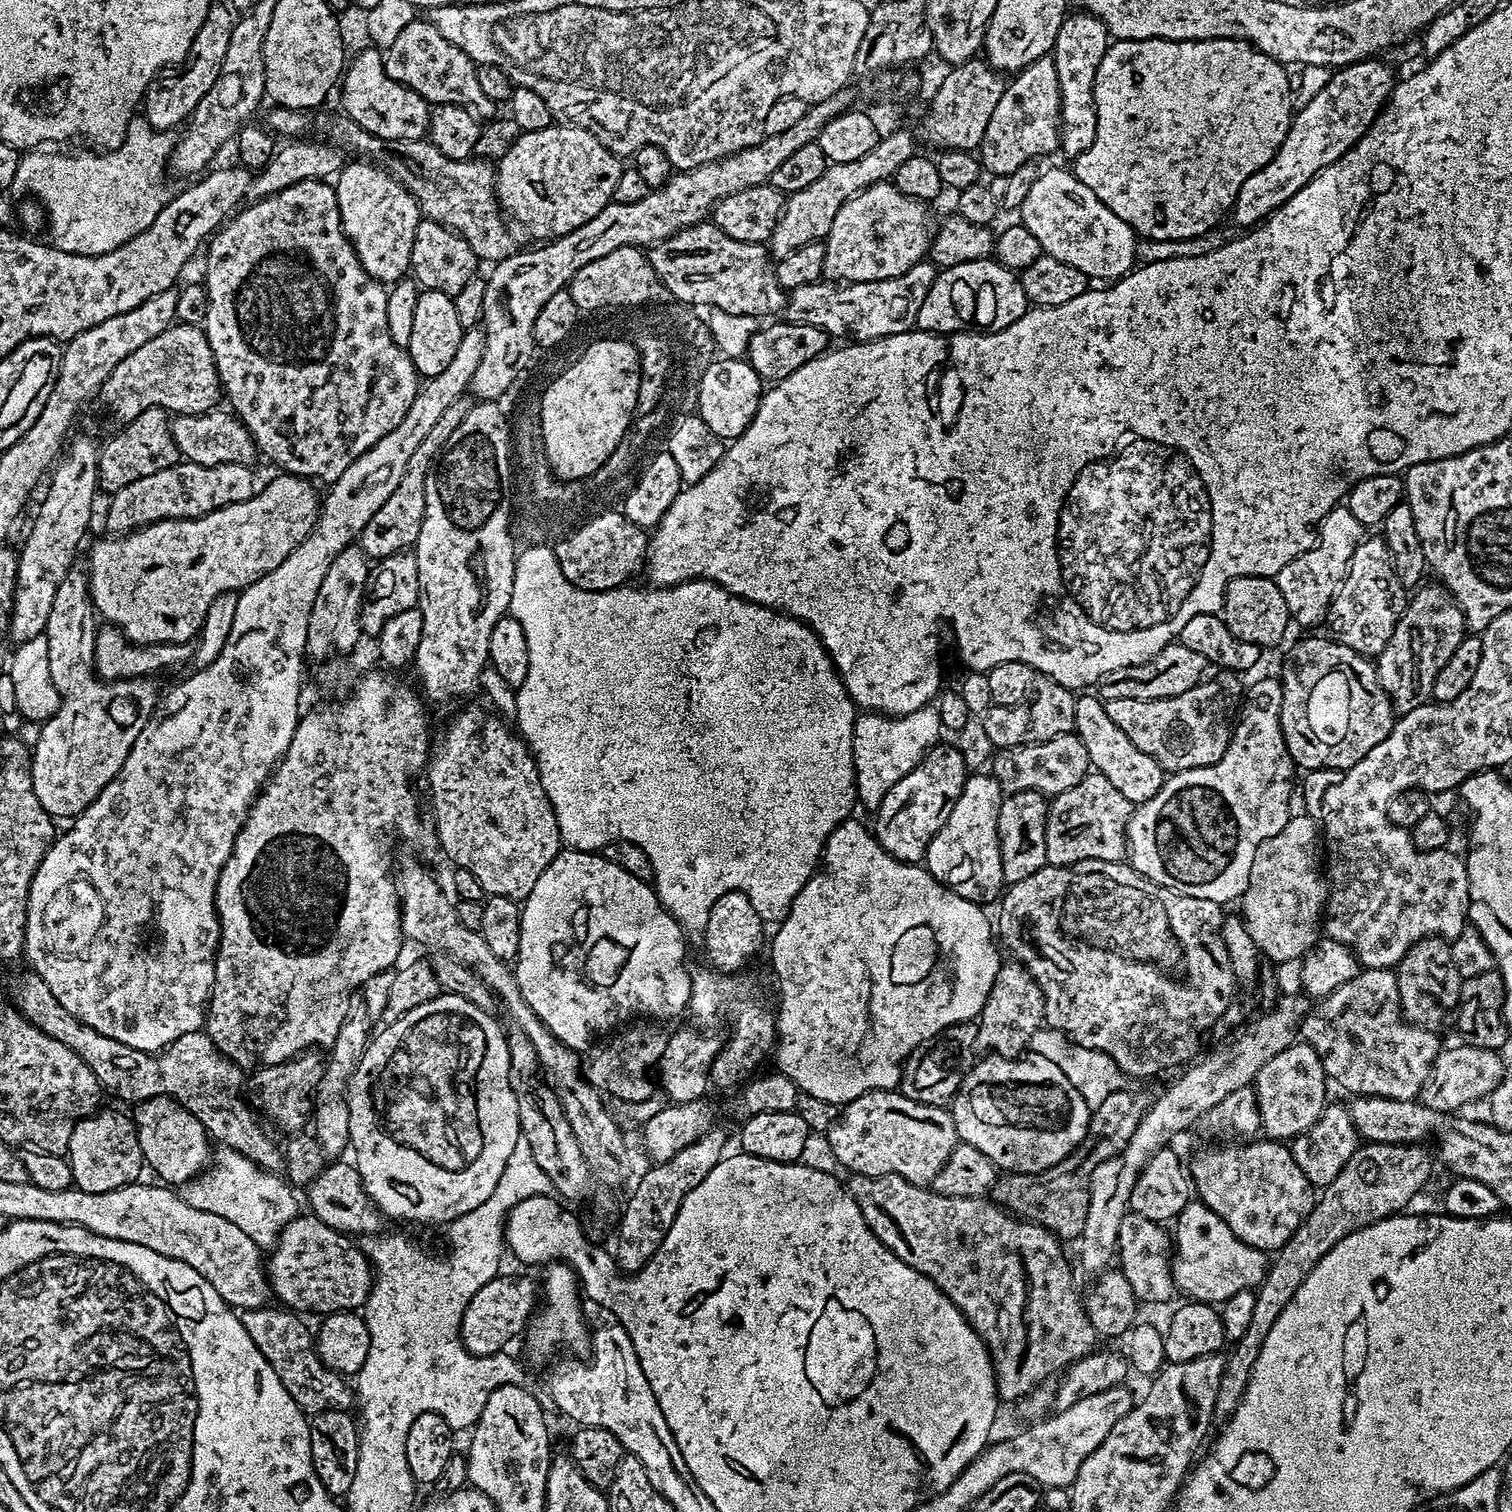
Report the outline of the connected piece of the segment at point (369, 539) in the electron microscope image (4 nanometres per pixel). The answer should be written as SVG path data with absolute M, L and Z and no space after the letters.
M465 394L458 397L450 406L446 406L445 412L438 417L438 422L434 422L426 438L414 450L414 455L410 457L409 464L406 465L406 474L402 474L402 482L398 482L398 487L390 498L386 498L386 503L370 522L360 531L358 546L363 550L365 556L373 561L379 562L386 556L392 556L395 552L402 552L411 549L418 538L418 530L422 530L422 518L426 514L426 482L434 465L444 450L444 444L450 442L450 434L462 426L462 418L470 414L474 403L471 395Z

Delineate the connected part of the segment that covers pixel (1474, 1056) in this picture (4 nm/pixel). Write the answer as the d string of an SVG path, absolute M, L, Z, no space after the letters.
M1467 1042L1461 1045L1461 1048L1445 1047L1432 1063L1428 1081L1419 1094L1419 1099L1427 1108L1449 1114L1459 1113L1471 1100L1491 1097L1494 1089L1504 1081L1506 1069L1499 1051L1486 1050Z

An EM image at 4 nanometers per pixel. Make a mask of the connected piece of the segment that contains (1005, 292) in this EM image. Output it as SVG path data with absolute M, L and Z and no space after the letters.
M994 258L962 262L937 271L930 294L918 310L916 328L922 332L951 334L969 330L997 332L1022 318L1030 305L1019 275Z

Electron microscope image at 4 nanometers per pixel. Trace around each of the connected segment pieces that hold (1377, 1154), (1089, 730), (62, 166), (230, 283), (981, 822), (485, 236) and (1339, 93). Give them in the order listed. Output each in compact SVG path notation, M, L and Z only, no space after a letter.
M1365 1143L1356 1149L1355 1154L1342 1166L1342 1174L1327 1184L1313 1203L1310 1214L1294 1230L1290 1239L1277 1248L1268 1265L1266 1278L1255 1289L1254 1315L1246 1334L1238 1338L1227 1349L1224 1359L1222 1382L1218 1382L1218 1398L1214 1402L1213 1421L1224 1425L1234 1414L1242 1394L1246 1394L1246 1382L1250 1382L1250 1370L1254 1370L1254 1362L1258 1362L1258 1353L1262 1350L1262 1342L1266 1342L1266 1334L1274 1322L1278 1322L1278 1314L1286 1310L1286 1302L1298 1294L1298 1286L1306 1282L1310 1270L1318 1266L1318 1262L1342 1238L1362 1230L1388 1216L1403 1213L1404 1208L1424 1188L1428 1175L1432 1172L1434 1156L1427 1152L1427 1147L1420 1144L1377 1144Z
M1088 694L1076 697L1074 732L1080 737L1082 746L1086 746L1089 765L1101 772L1134 806L1145 804L1147 800L1154 798L1154 794L1158 794L1158 790L1162 790L1166 779L1164 768L1158 766L1158 762L1154 762L1150 754L1142 754L1142 750L1138 750L1138 746L1134 746L1134 742L1130 742L1130 738L1126 738L1126 734L1122 734L1122 730L1118 730L1118 726L1114 726L1110 718L1106 718L1104 701L1099 695L1084 695Z
M133 118L122 146L97 154L92 150L67 156L60 150L28 150L21 155L11 191L31 198L44 209L47 239L53 248L70 254L106 254L142 234L158 218L170 199L164 184L173 137L152 128L147 120Z
M303 180L272 196L253 199L251 203L249 208L241 207L234 218L229 219L207 241L208 261L204 264L202 277L207 304L202 327L214 354L223 395L232 403L231 411L236 419L244 423L257 449L263 455L265 452L280 467L277 469L283 470L287 475L303 476L305 480L331 486L338 478L342 478L342 470L346 470L350 462L366 454L366 450L370 450L378 438L386 438L386 434L390 434L390 430L394 430L394 426L406 418L406 410L410 410L421 381L407 351L396 345L394 338L390 338L390 330L386 326L388 288L366 274L358 254L352 249L340 221L335 187L323 180Z
M991 774L984 776L969 775L968 781L962 786L962 794L958 794L958 802L954 802L954 810L950 810L950 818L928 847L928 853L924 855L923 863L928 873L940 884L945 884L958 898L966 898L970 902L981 906L995 905L1001 899L1006 885L1002 874L1002 856L1000 843L998 842L998 810L1000 803L1004 801L1005 793L1001 792L1000 784Z
M344 118L341 121L336 128L335 143L345 153L353 152L356 155L353 157L371 158L390 173L415 198L421 217L458 233L466 246L474 250L477 261L504 260L517 252L518 244L508 229L509 221L500 207L500 201L496 199L496 170L491 163L488 165L477 158L446 158L446 154L442 154L442 150L435 148L427 138L389 142L362 130L353 120Z
M1369 58L1335 69L1330 82L1326 82L1326 86L1322 86L1310 102L1299 105L1274 158L1270 158L1262 170L1250 174L1250 178L1242 182L1242 190L1238 190L1230 220L1240 230L1251 230L1263 224L1271 212L1277 212L1287 200L1294 198L1294 194L1298 194L1312 176L1338 162L1342 154L1350 151L1363 138L1396 87L1397 77L1392 76L1393 65L1388 64L1383 64L1380 58Z

